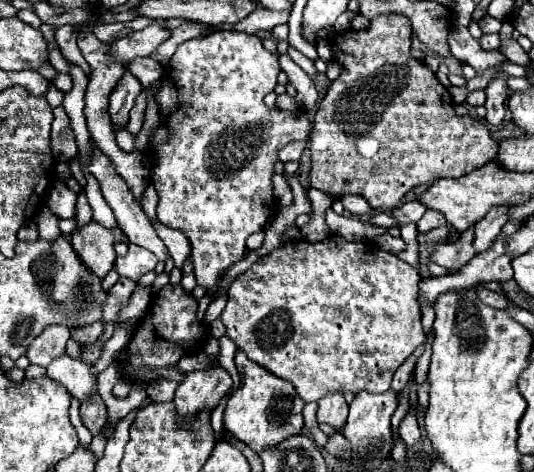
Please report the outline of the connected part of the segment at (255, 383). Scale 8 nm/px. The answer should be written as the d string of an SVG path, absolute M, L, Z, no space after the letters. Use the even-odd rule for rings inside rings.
M241 350L235 352L235 366L241 374L241 386L229 398L223 424L241 442L249 444L255 452L265 446L277 446L281 440L303 430L303 406L305 402L297 396L297 390L287 380L281 380L267 372L257 362L249 360Z

